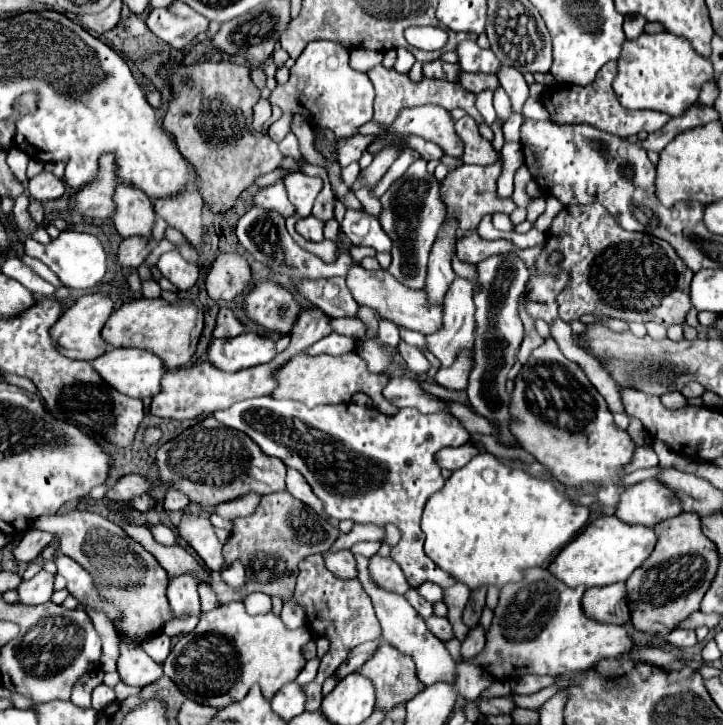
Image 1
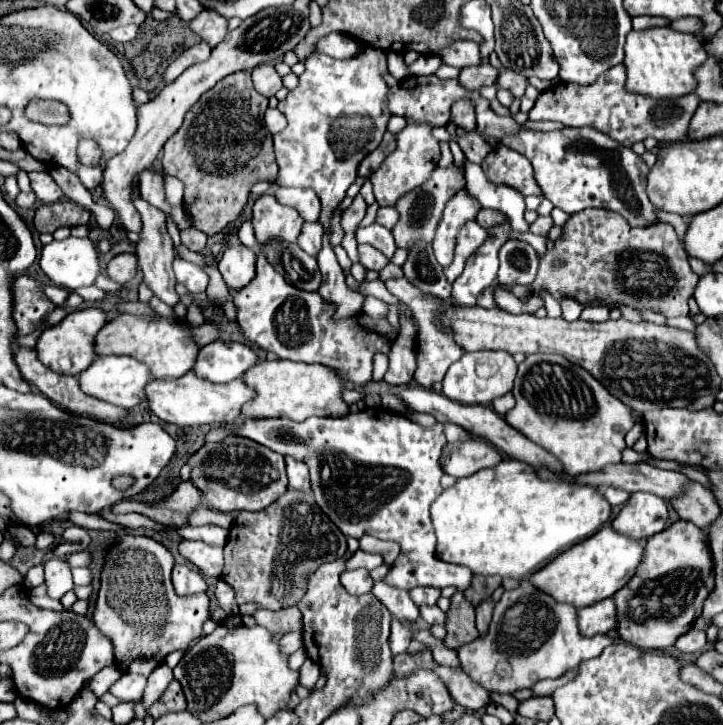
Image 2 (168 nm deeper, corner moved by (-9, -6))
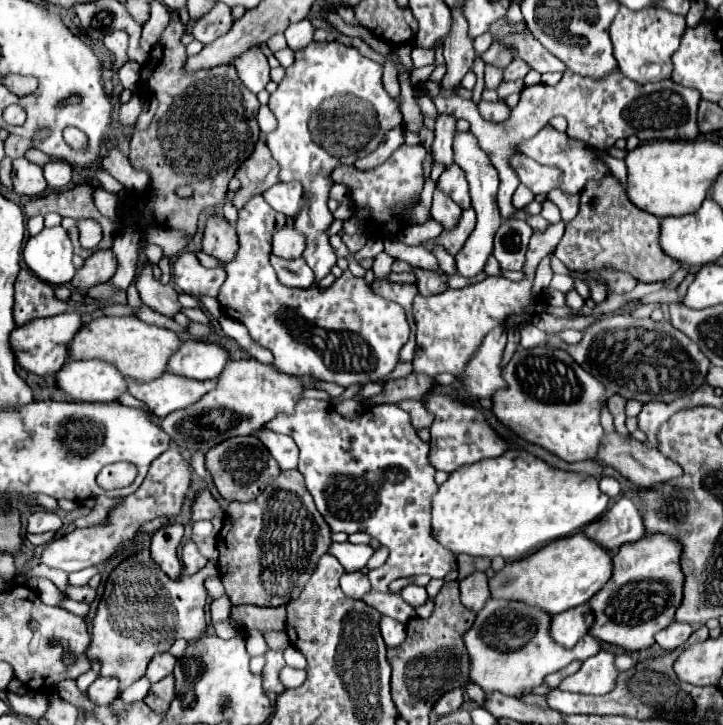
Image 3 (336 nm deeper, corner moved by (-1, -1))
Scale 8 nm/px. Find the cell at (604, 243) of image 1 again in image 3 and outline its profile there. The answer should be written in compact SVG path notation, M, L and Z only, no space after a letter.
M606 176L602 184L586 184L586 188L580 194L580 212L578 216L566 224L566 232L556 246L556 256L574 270L604 270L606 266L618 272L628 272L638 282L650 284L650 282L666 282L674 276L674 272L682 266L672 256L666 256L666 252L660 246L660 218L654 214L648 214L640 208L636 208L622 190L620 182L614 176Z

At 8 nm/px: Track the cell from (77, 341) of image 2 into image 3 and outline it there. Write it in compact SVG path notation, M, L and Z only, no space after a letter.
M66 312L66 314L58 314L54 318L42 318L42 320L32 320L30 324L18 326L14 328L14 332L10 334L10 346L14 348L16 354L16 362L38 376L52 376L56 374L70 358L68 352L68 344L70 340L76 336L78 328L82 328L82 316L76 312Z

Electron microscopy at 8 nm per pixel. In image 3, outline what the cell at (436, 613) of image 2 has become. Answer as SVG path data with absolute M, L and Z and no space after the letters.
M408 584L408 586L400 592L400 596L402 596L412 608L418 608L418 606L422 606L422 604L428 600L426 588L416 586L416 584Z

